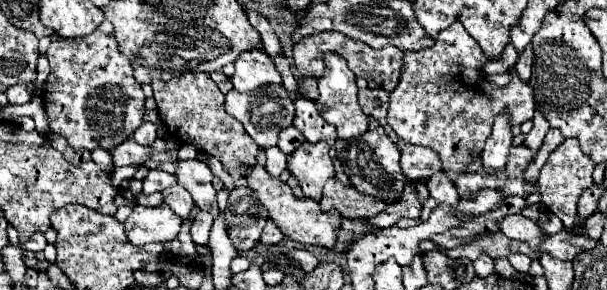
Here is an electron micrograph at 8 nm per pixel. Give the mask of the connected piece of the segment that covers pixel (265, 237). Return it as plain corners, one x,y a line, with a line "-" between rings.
267,219
265,223
265,229
263,229
263,235
261,235
261,243
265,245
277,245
283,241
283,233
281,229
277,229
277,225
273,225
273,219

